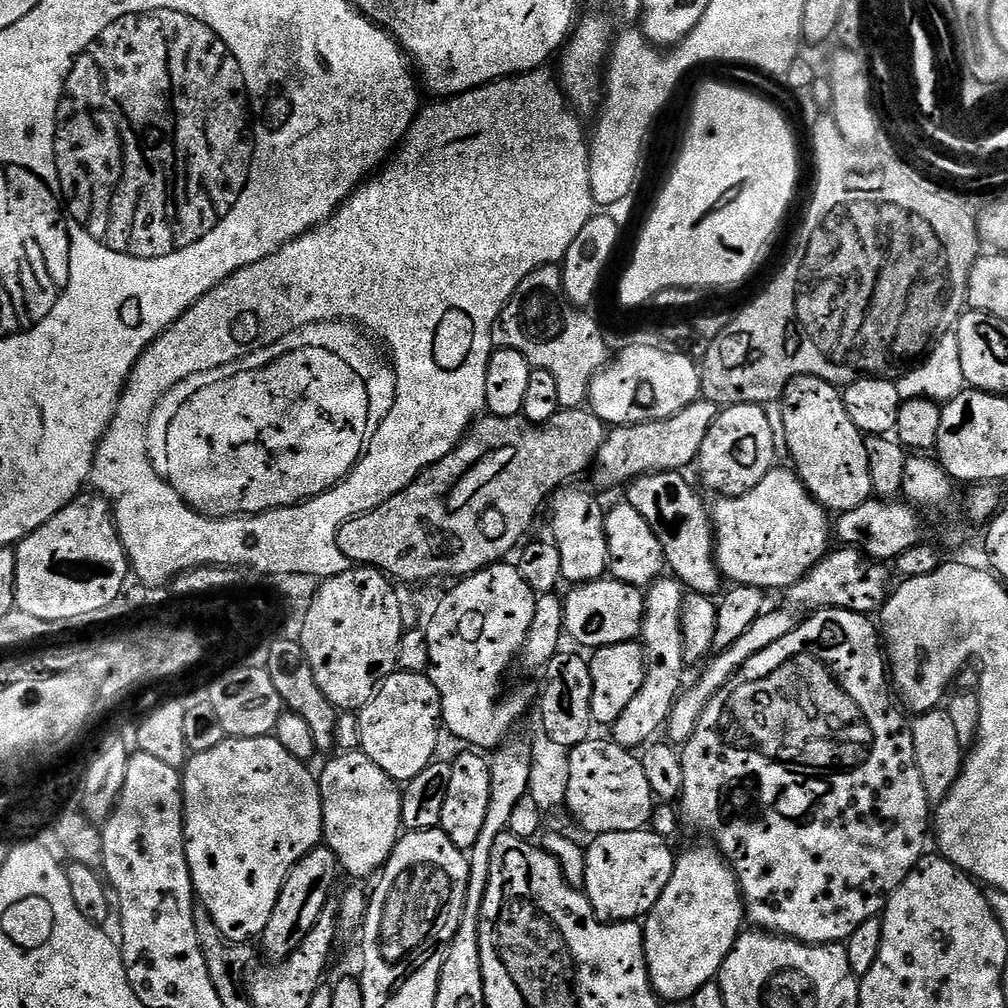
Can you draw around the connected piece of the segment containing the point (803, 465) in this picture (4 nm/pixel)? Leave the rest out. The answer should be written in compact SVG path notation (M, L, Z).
M799 376L784 388L779 402L785 422L787 455L809 494L832 514L849 512L865 504L873 495L864 445L866 436L850 422L841 389L822 378Z

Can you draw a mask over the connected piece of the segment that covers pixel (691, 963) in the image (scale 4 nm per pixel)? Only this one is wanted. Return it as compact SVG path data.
M696 844L677 855L674 874L666 882L662 898L642 920L650 982L664 1002L691 1001L699 988L713 983L746 924L736 873L719 848L708 844Z

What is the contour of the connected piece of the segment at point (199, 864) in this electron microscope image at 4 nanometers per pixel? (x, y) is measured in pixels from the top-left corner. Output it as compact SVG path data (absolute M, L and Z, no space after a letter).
M275 735L259 736L258 738L225 738L221 744L214 746L214 750L197 752L189 755L183 769L184 782L184 849L186 862L192 875L192 891L195 899L210 912L210 918L221 932L224 939L238 944L244 941L255 941L263 937L266 922L270 922L270 914L274 914L274 906L278 902L278 894L284 885L284 879L290 870L302 859L307 852L311 852L324 839L324 811L320 797L320 785L314 772L308 769L309 765L303 760L294 758L282 742L276 740Z

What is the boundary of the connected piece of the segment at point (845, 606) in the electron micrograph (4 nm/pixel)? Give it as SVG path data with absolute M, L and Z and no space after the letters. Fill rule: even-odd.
M840 546L829 551L828 555L819 560L814 567L809 570L805 576L798 578L798 582L794 582L786 589L786 596L793 609L801 610L805 608L805 613L811 614L819 612L822 608L841 608L842 610L850 610L851 612L862 612L865 614L879 613L884 607L884 601L890 595L890 584L888 588L888 572L883 563L878 560L871 559L864 555L863 552L847 546Z

